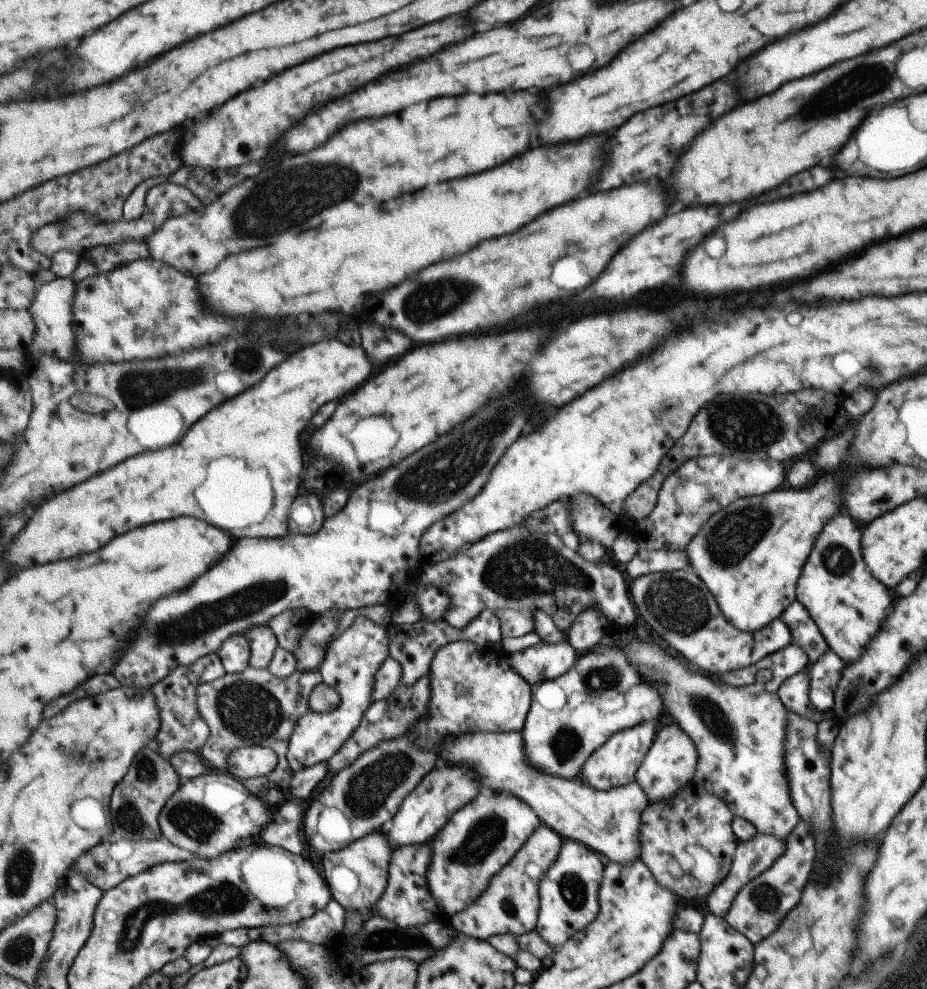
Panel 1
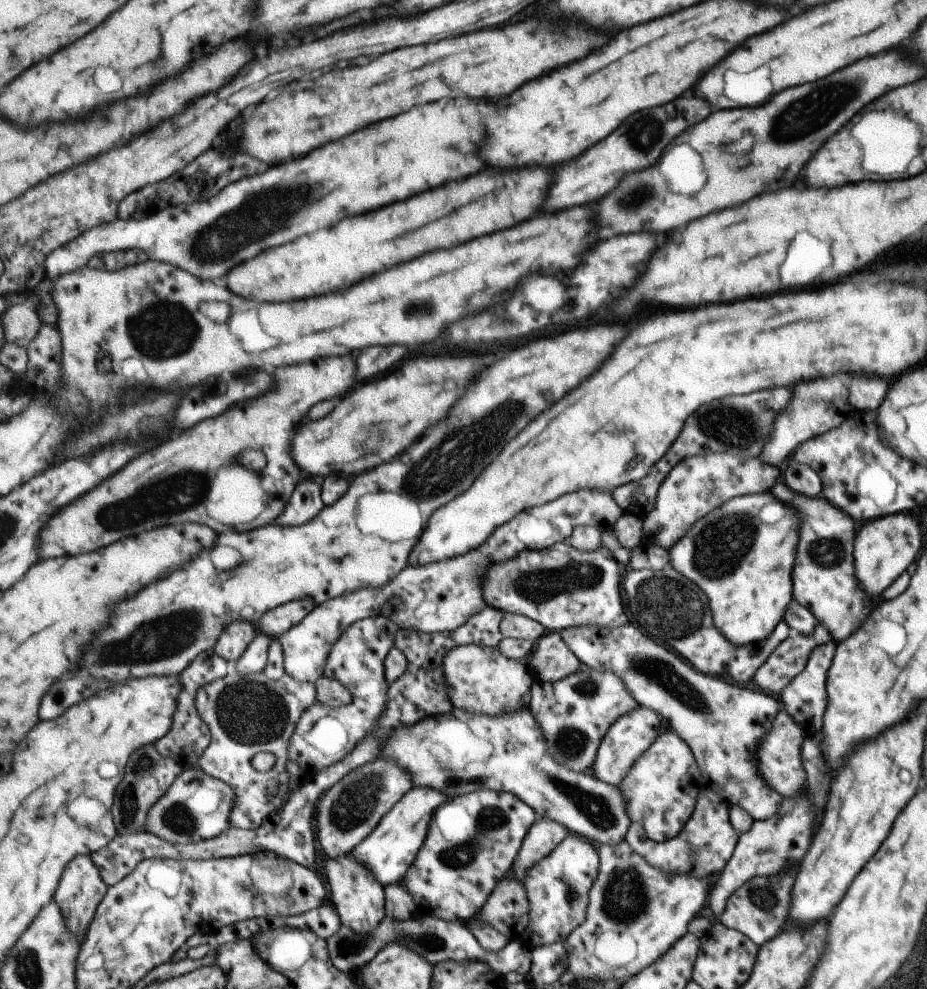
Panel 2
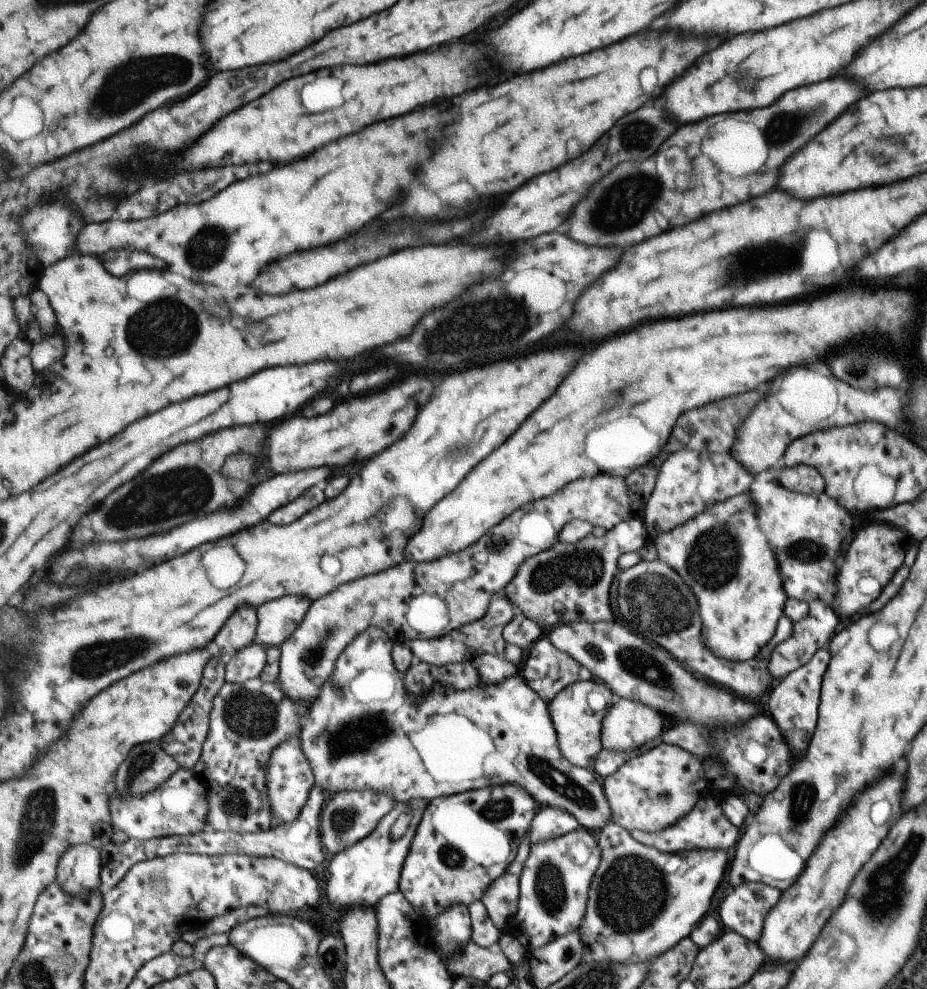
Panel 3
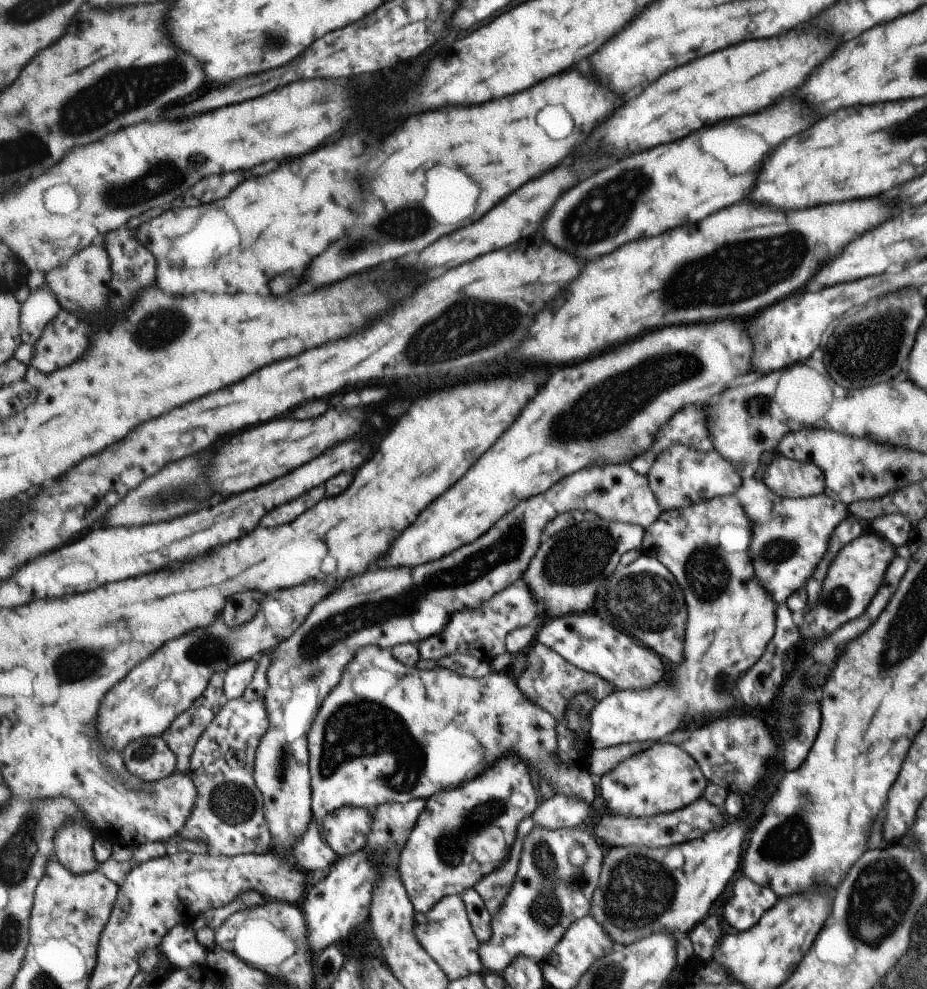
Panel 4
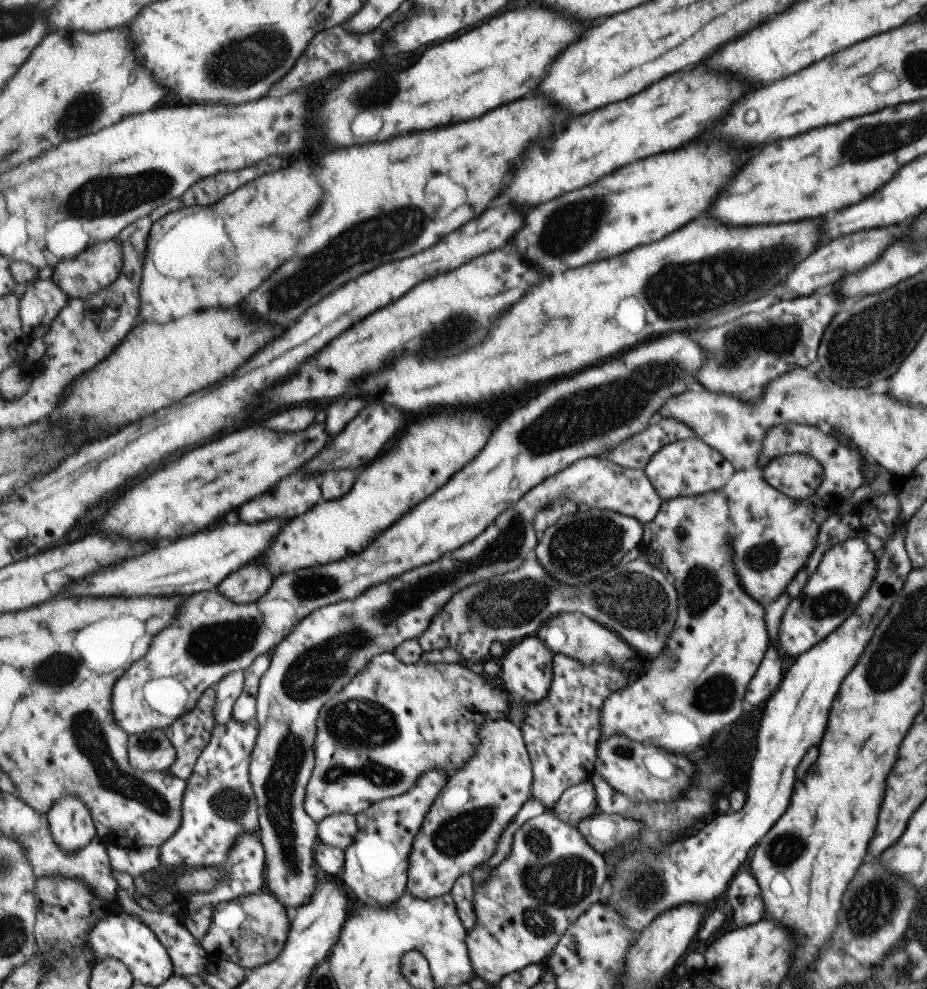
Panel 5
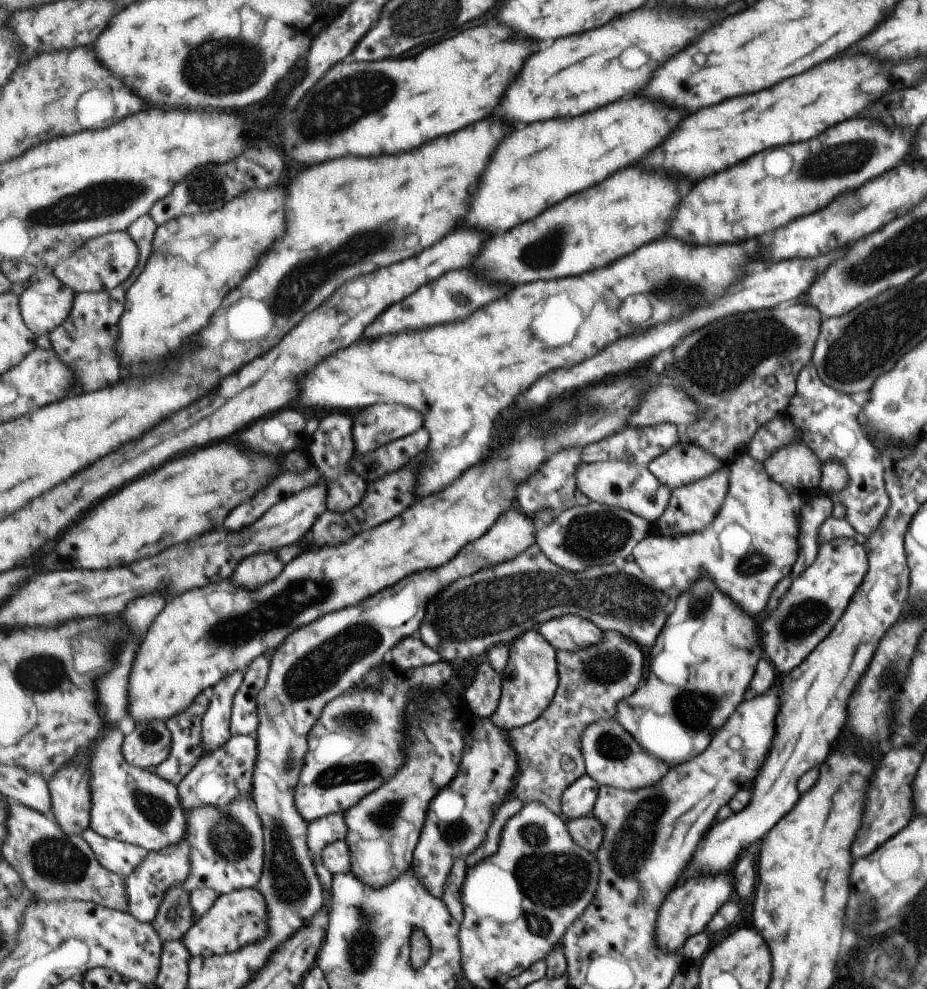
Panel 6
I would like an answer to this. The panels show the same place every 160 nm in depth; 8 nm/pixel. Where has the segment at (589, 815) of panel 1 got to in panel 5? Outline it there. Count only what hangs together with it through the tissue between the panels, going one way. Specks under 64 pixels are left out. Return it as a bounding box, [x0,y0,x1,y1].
[305,653,510,823]

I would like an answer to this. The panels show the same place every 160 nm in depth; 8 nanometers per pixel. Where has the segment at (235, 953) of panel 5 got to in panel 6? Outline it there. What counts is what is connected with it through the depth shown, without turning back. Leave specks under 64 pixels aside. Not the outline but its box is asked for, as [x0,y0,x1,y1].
[183,887,270,957]

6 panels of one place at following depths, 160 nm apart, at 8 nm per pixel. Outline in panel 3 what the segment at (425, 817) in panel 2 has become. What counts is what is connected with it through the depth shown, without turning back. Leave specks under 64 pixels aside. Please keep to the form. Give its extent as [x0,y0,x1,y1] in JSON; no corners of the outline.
[328,800,429,912]

